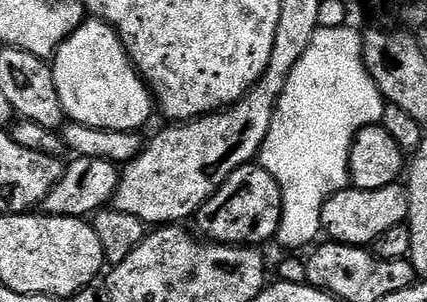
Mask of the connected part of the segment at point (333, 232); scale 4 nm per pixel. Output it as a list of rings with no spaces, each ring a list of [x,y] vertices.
[[[400,183],[388,184],[379,190],[344,188],[331,196],[321,211],[321,227],[330,241],[358,246],[372,245],[379,234],[391,230],[391,226],[406,223],[408,219],[409,193]]]

